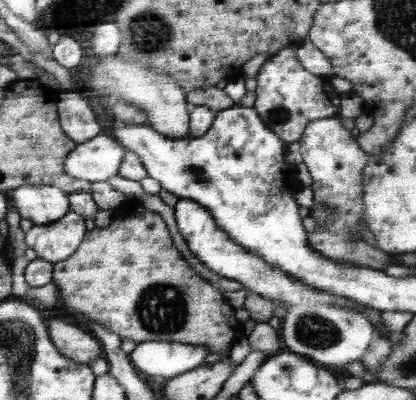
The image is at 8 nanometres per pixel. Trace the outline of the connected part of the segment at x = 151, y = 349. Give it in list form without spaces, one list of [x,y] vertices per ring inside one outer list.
[[[148,341],[136,343],[127,356],[131,366],[143,377],[170,379],[198,368],[207,355],[206,347]]]

